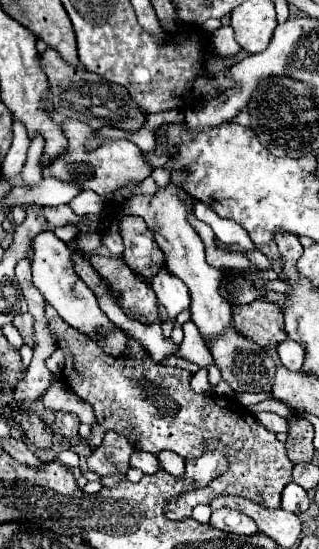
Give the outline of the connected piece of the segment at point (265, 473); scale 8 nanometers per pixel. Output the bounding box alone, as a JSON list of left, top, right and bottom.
[45,305,293,519]

